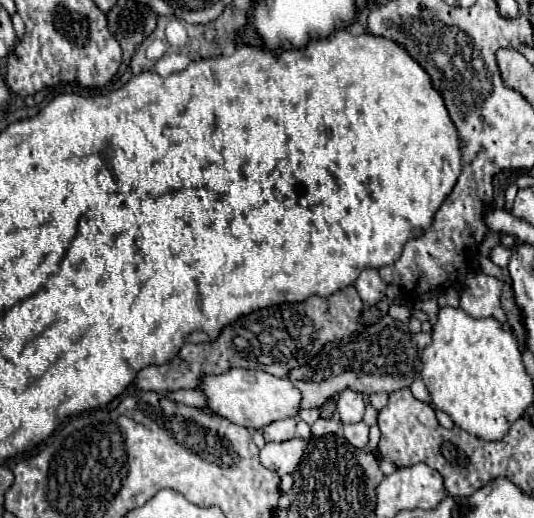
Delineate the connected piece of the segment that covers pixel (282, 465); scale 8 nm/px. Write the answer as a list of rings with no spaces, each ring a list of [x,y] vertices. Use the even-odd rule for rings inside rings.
[[[298,438],[286,442],[266,442],[260,450],[260,462],[278,474],[292,474],[302,458],[302,452],[302,440]]]

